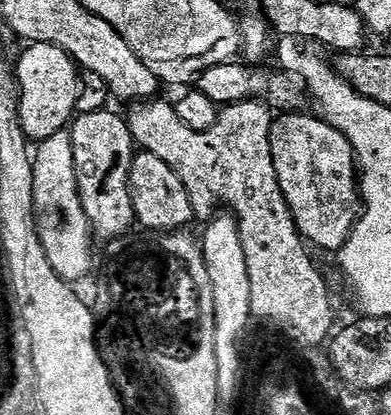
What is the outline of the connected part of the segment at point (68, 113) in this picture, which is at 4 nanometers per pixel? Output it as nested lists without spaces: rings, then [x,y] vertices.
[[[30,43],[16,63],[19,97],[19,117],[23,132],[30,141],[44,140],[71,126],[78,105],[79,68],[74,58],[54,43]]]

